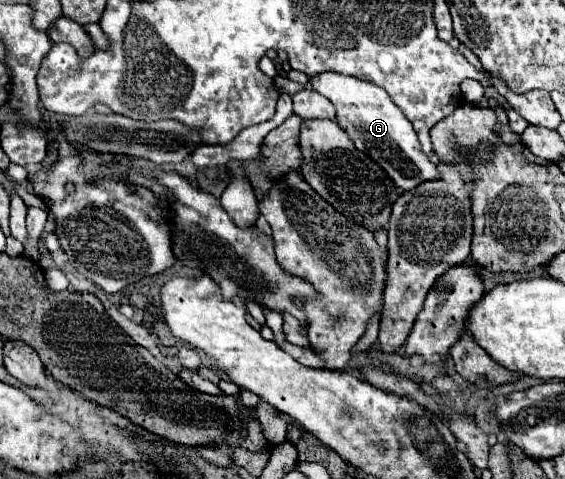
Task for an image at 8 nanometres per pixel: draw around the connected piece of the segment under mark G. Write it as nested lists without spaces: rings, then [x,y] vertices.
[[[321,73],[309,79],[311,87],[325,95],[337,109],[337,123],[349,133],[357,149],[365,151],[373,161],[377,161],[387,175],[403,191],[413,191],[419,183],[439,179],[437,163],[433,163],[419,145],[419,139],[413,131],[413,125],[391,101],[391,97],[377,85],[361,81],[355,77],[345,77],[339,73]]]

